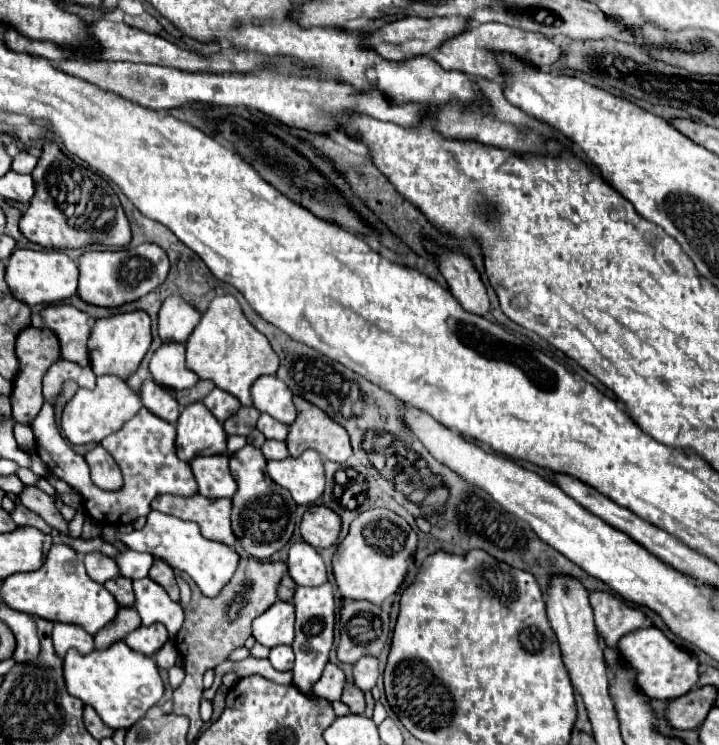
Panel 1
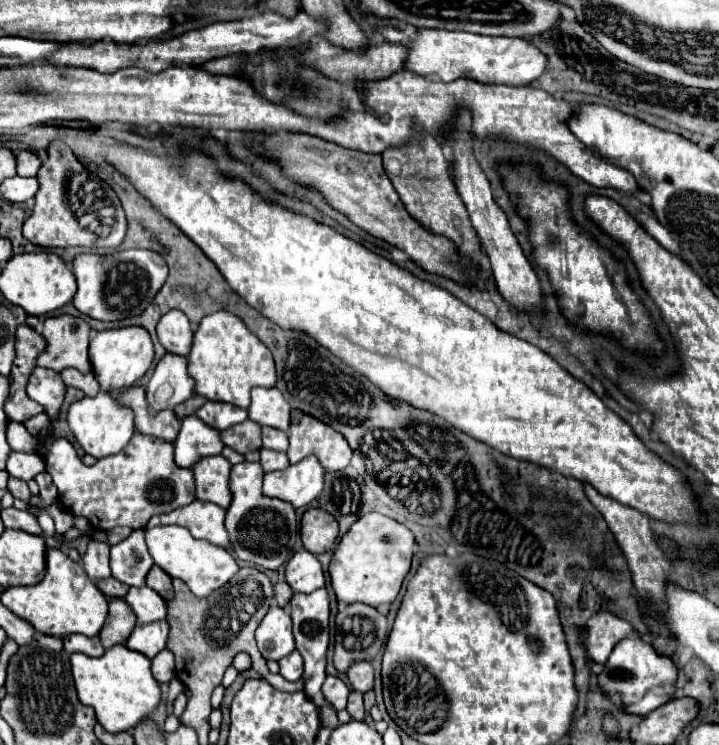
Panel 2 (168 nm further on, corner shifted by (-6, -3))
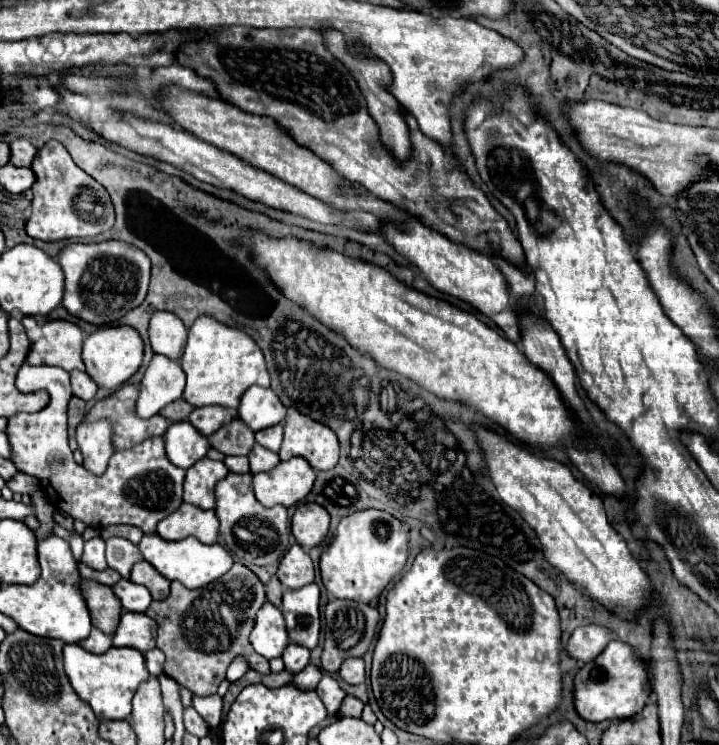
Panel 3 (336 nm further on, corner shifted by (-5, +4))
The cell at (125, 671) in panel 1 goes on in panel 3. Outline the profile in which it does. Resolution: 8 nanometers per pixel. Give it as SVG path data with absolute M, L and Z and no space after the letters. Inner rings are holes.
M65 645L63 661L73 691L95 711L99 719L127 719L131 713L131 699L135 689L149 677L145 657L137 649L111 647L103 655L93 655L85 651L81 645Z

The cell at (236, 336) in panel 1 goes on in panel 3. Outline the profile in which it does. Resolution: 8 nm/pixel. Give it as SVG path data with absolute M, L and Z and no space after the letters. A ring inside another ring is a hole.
M209 315L199 317L191 325L187 347L181 357L181 367L187 375L183 399L195 407L219 405L219 407L237 409L241 395L251 385L269 387L269 373L257 343L239 329L221 325Z

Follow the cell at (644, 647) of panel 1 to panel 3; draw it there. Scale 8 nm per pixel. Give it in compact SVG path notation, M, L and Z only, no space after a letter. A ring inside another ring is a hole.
M613 639L593 661L585 663L577 671L573 681L573 697L575 711L589 723L601 723L607 719L629 719L639 713L651 697L645 665L641 663L641 659L633 657L633 649L629 645Z

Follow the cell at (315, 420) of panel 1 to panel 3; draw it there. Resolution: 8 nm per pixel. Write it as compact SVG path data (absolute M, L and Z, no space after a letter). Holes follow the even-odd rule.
M287 409L285 439L279 449L279 459L289 461L297 455L307 459L315 471L329 471L339 461L339 441L329 427L297 413L297 409Z

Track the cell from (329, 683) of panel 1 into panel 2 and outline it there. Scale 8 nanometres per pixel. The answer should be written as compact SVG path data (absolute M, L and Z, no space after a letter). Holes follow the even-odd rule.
M328 676L324 686L322 686L322 692L326 696L326 700L336 708L336 710L342 710L346 708L346 698L350 694L350 688L338 678L338 676Z

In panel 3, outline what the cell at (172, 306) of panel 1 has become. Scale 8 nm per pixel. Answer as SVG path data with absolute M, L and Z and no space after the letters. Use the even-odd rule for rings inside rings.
M157 311L149 323L149 341L153 353L179 361L185 349L187 329L177 315L167 311Z

